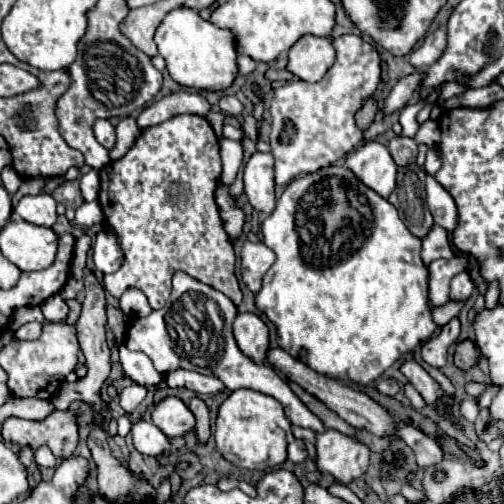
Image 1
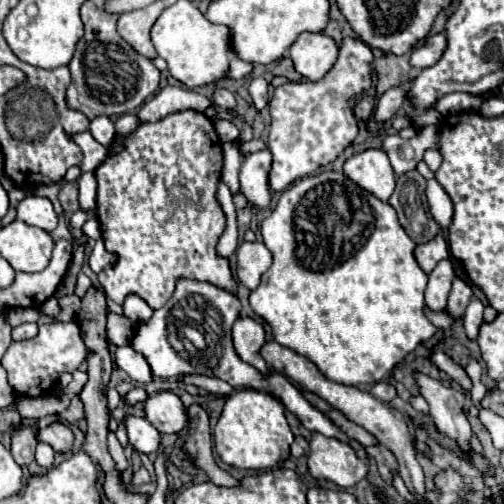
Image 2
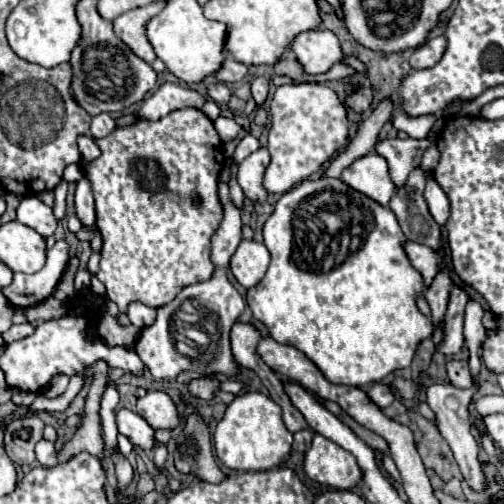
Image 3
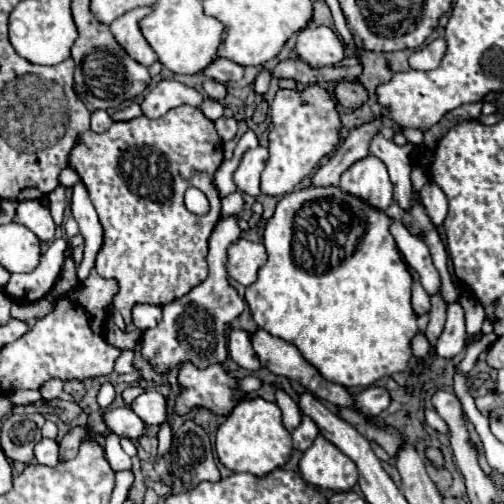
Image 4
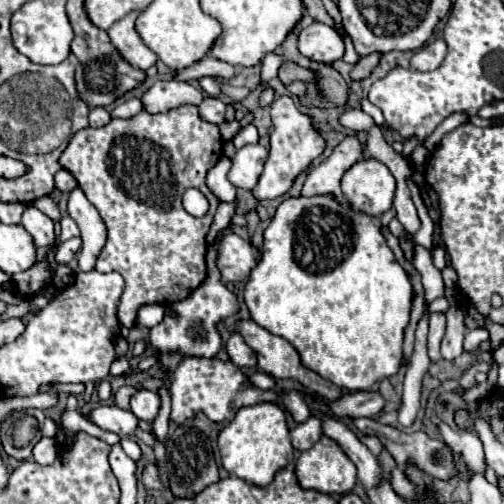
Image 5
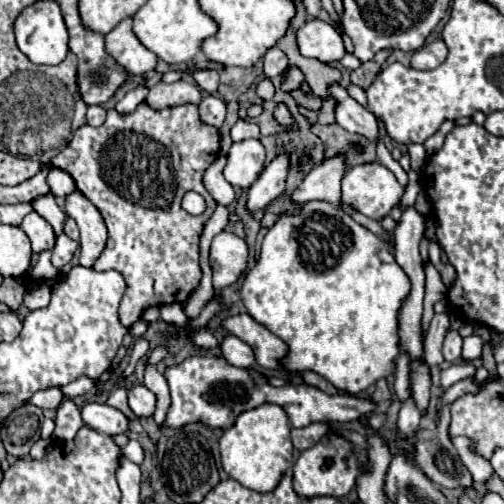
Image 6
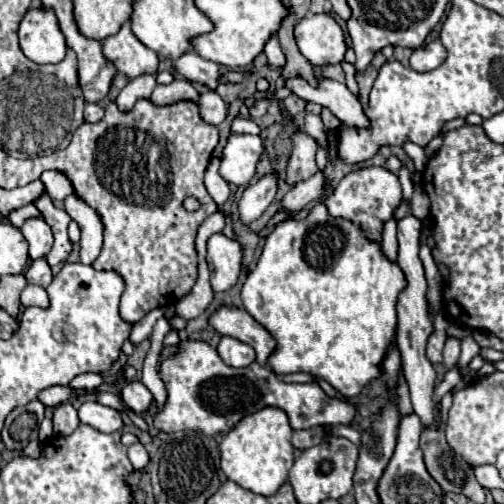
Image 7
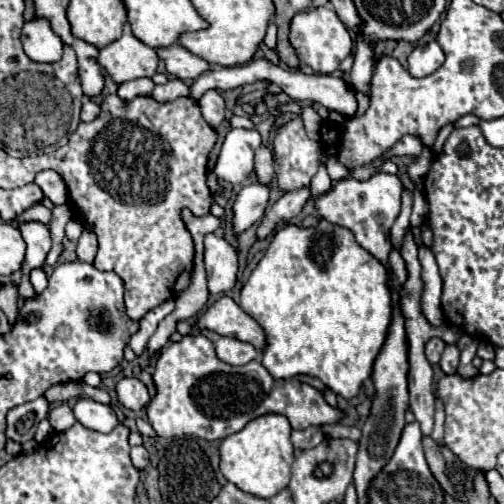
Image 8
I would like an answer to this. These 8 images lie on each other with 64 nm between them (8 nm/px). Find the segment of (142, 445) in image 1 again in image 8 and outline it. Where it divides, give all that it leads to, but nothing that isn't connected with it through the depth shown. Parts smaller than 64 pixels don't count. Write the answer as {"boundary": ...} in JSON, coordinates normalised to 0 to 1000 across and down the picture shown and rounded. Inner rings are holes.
{"boundary":[[[159,790],[147,806],[147,825],[159,841],[194,857],[222,857],[222,849],[234,841],[226,813],[218,806],[187,798],[183,790]]]}

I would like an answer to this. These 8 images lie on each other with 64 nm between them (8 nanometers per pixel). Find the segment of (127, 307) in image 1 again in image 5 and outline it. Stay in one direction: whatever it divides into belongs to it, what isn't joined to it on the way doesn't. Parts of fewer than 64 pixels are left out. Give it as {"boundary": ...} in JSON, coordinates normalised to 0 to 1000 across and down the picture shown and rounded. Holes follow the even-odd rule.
{"boundary":[[[290,603],[290,607],[274,611],[270,647],[302,651],[302,647],[317,643],[321,631],[325,631],[325,607],[317,607],[317,603]]]}

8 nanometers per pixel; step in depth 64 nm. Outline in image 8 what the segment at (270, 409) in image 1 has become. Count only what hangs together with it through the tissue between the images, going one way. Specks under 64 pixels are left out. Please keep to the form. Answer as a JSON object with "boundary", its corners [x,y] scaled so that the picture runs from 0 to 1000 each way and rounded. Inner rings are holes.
{"boundary":[[[524,821],[500,829],[476,857],[456,861],[437,881],[437,937],[476,972],[512,988],[540,988],[571,964],[583,889],[575,877],[575,837],[563,821]]]}

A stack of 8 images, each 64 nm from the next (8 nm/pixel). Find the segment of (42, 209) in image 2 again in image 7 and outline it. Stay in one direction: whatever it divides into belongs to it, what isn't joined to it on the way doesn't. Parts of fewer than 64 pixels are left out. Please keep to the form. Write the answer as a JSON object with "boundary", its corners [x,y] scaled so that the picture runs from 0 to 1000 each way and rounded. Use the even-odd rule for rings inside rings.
{"boundary":[[[56,433],[44,444],[40,456],[60,484],[60,512],[63,516],[71,516],[79,508],[91,508],[99,500],[103,484],[107,484],[107,472],[103,472],[99,448],[83,433]]]}

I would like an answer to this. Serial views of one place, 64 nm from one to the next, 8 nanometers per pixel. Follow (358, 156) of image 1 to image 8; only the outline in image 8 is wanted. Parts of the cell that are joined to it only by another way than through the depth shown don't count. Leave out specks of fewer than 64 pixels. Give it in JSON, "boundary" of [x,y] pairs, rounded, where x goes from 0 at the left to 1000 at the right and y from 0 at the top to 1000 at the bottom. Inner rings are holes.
{"boundary":[[[746,341],[730,357],[683,353],[675,357],[647,389],[627,401],[631,429],[655,437],[659,444],[679,444],[694,452],[714,488],[722,488],[734,504],[742,504],[754,520],[770,524],[774,484],[774,452],[794,425],[794,389],[798,389],[798,361],[790,349]]]}

